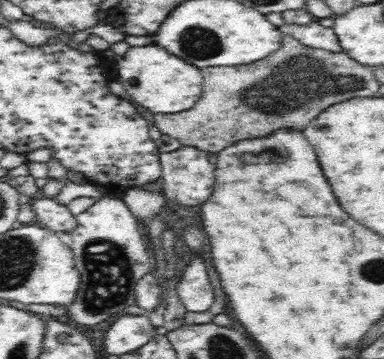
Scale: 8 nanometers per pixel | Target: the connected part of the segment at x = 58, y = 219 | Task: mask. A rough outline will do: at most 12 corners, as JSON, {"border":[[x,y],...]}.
{"border":[[32,195],[35,222],[51,231],[68,232],[75,216],[44,195]]}

